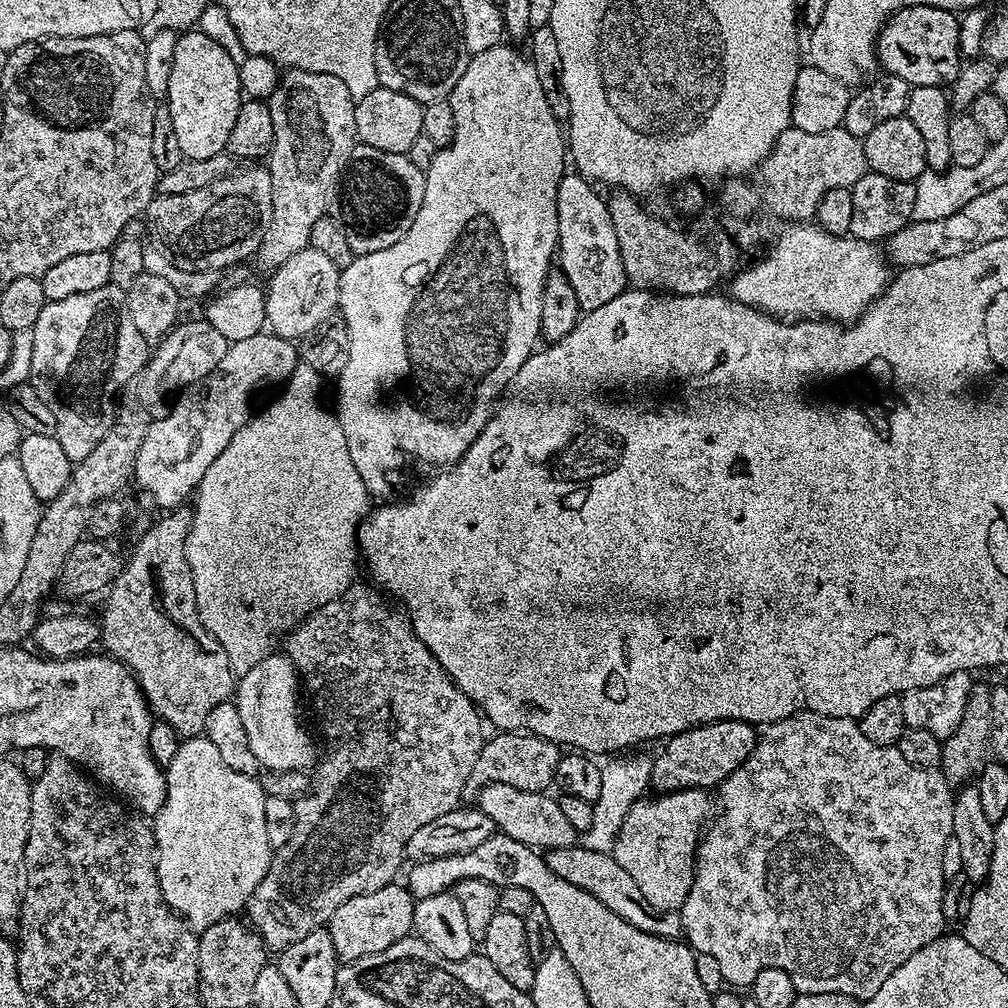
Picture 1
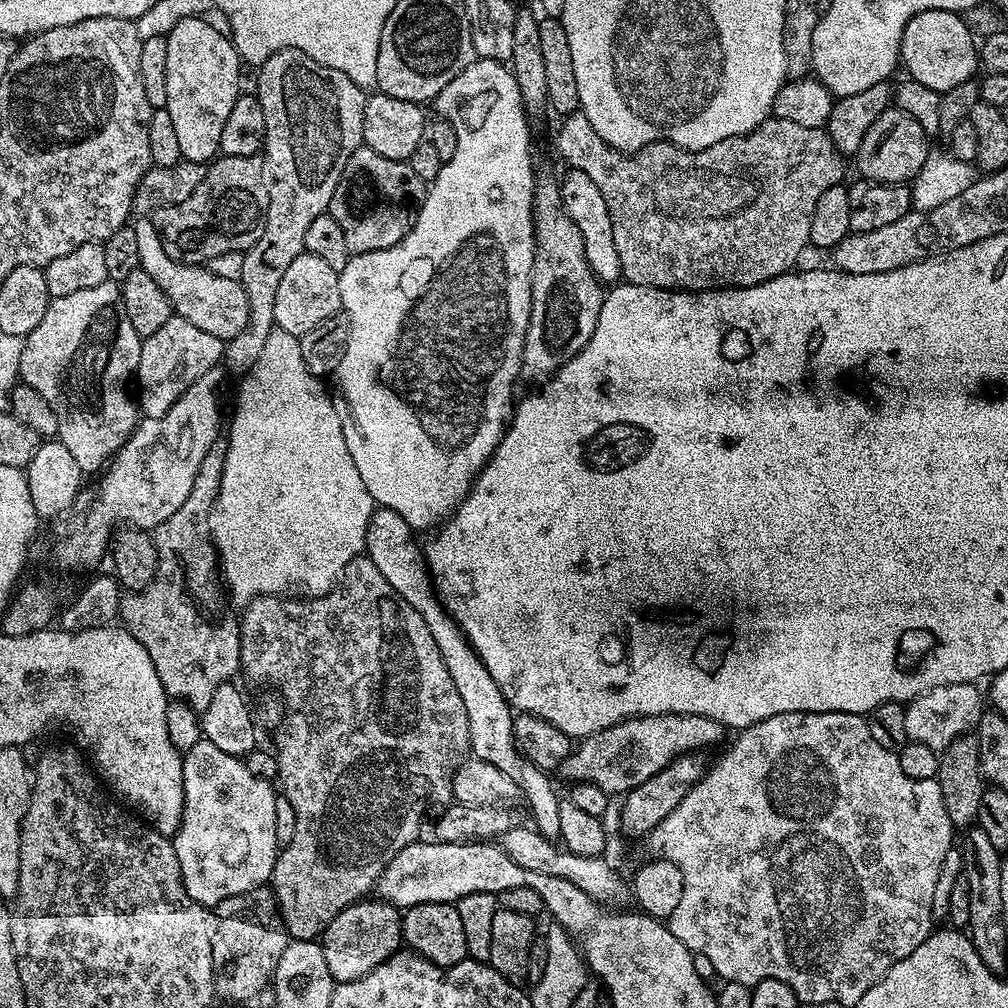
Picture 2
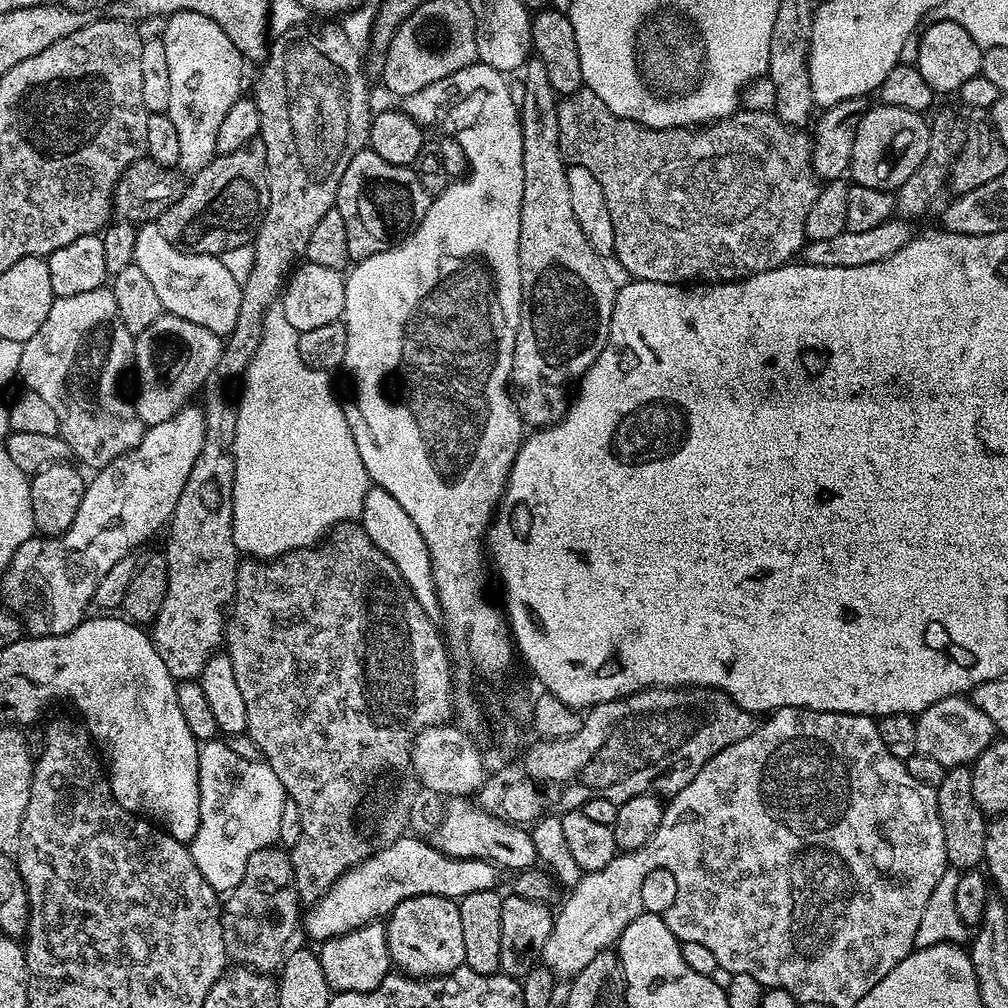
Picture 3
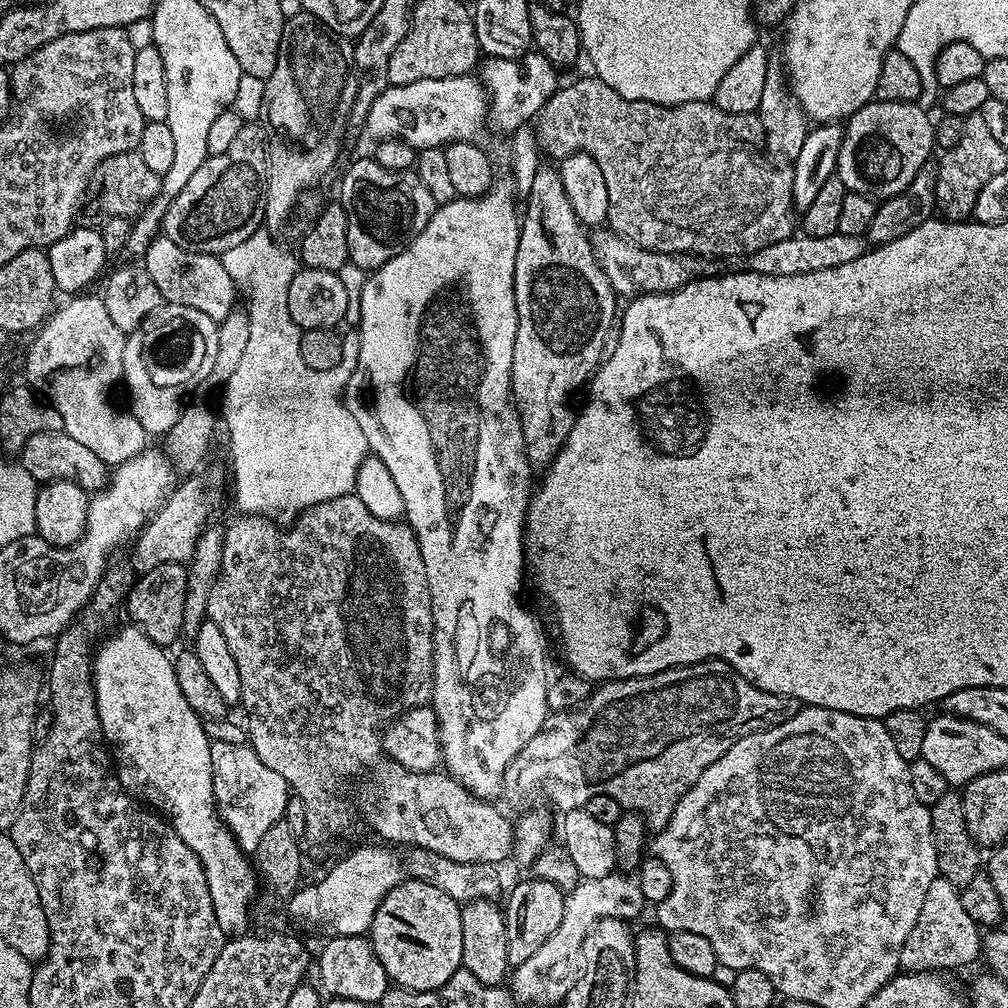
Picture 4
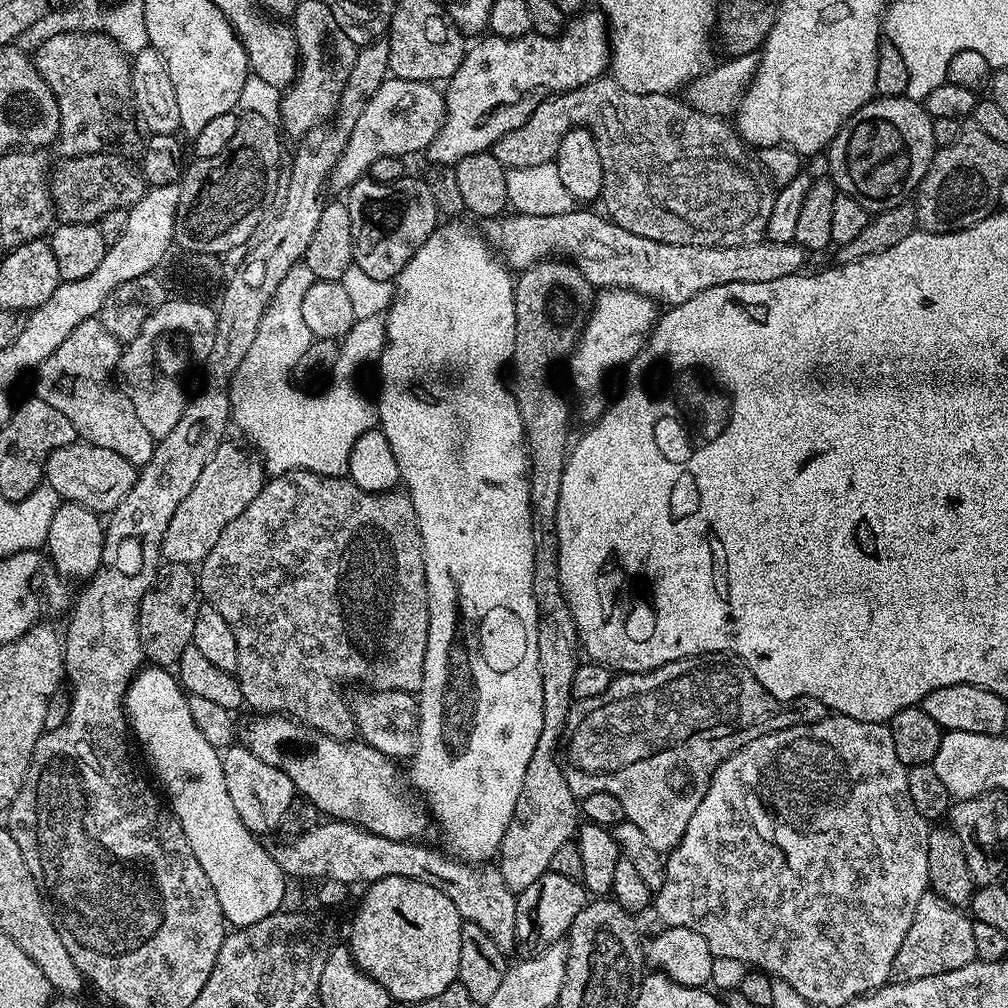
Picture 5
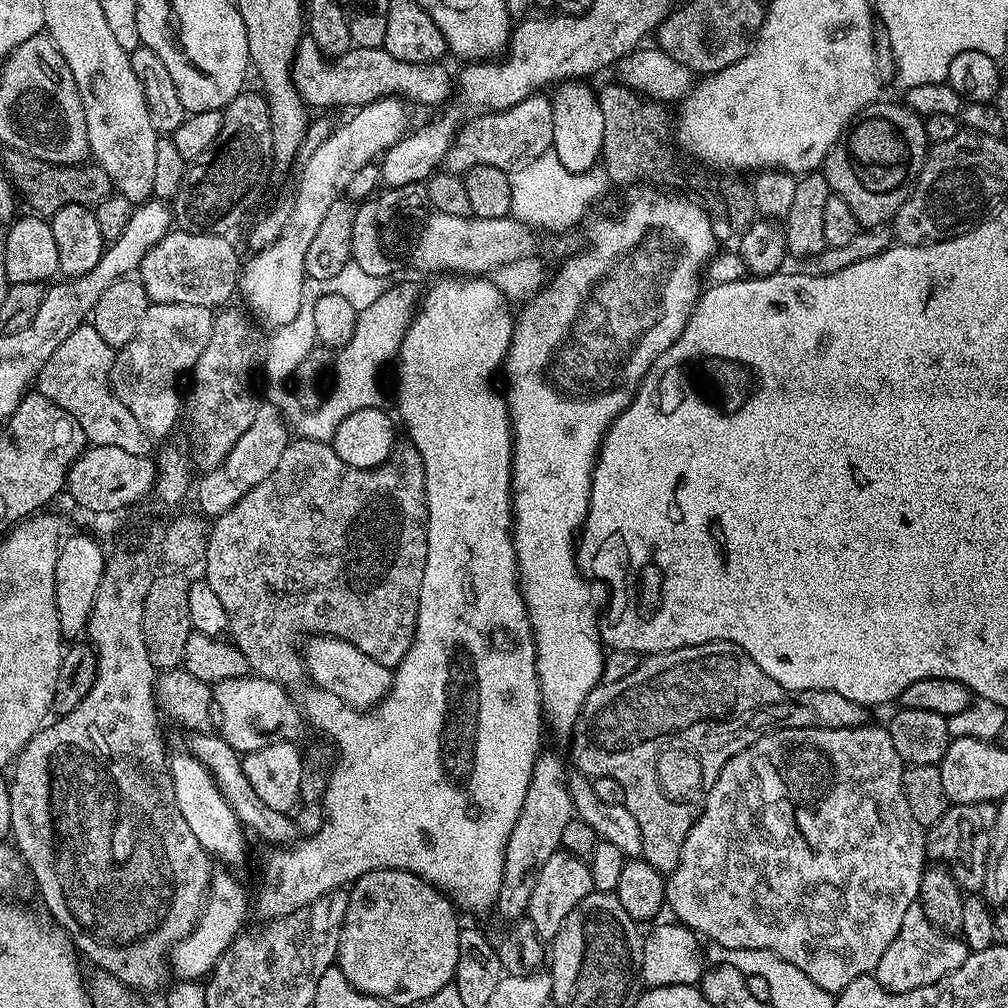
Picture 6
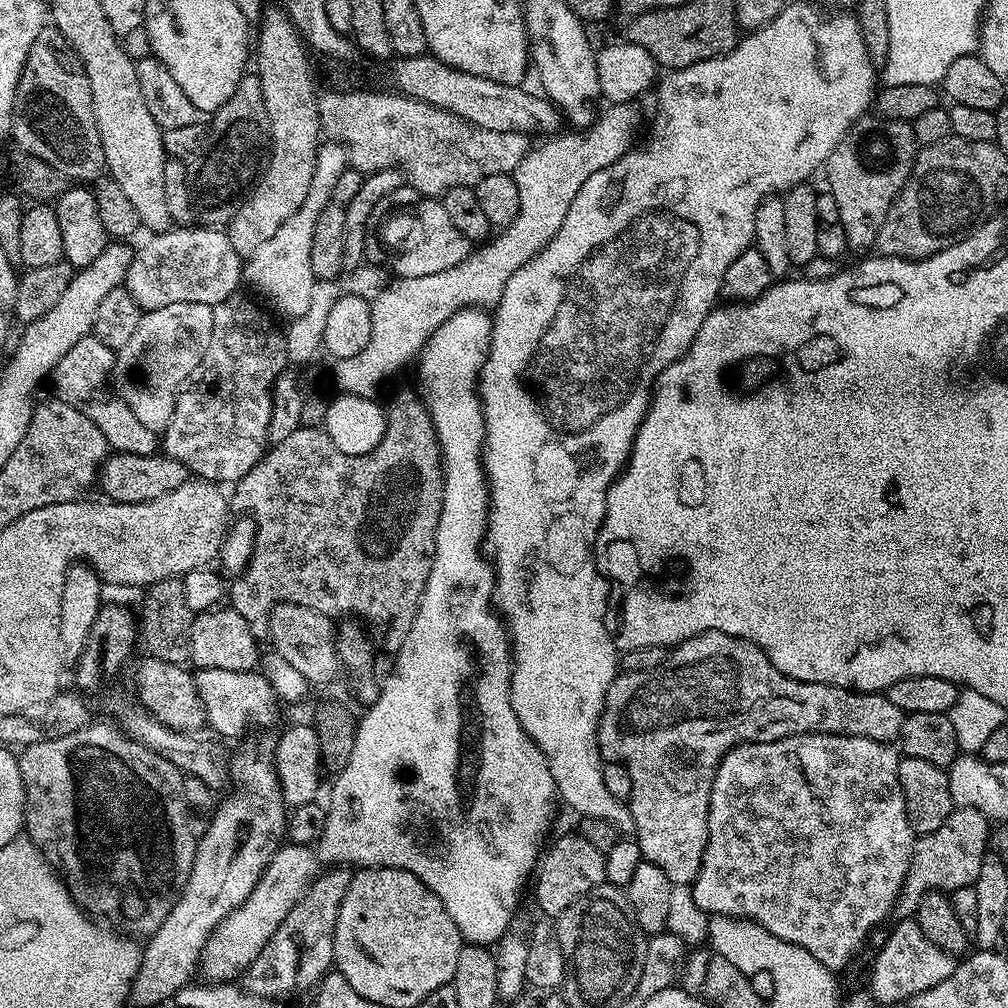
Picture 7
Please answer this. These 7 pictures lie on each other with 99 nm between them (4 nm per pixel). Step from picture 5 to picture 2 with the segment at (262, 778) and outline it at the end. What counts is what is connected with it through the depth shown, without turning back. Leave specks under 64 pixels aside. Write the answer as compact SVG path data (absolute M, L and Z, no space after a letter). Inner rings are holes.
M203 738L190 746L183 758L184 813L172 845L190 898L215 906L226 898L267 885L278 855L274 838L277 789L255 777L241 757L226 754Z

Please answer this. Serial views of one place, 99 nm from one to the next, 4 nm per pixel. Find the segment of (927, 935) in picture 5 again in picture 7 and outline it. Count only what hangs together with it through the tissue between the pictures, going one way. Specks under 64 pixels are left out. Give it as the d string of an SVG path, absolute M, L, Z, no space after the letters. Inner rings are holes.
M904 918L899 923L885 938L872 964L870 994L881 1006L894 1006L922 990L930 990L930 986L938 986L938 982L946 982L946 978L954 974L958 963L957 957L946 950L938 950L938 946L934 946L934 942L922 934L915 918Z

